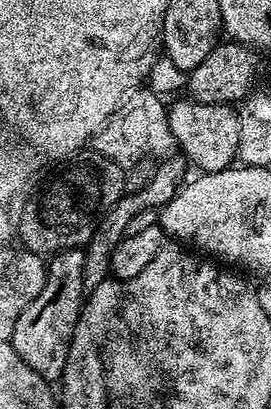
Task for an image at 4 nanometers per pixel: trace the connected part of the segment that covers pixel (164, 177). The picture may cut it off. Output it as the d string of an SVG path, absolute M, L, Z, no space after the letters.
M174 154L166 157L158 163L155 174L152 175L151 181L143 190L125 192L108 208L105 212L105 217L98 222L95 234L91 234L89 243L83 249L85 254L83 278L85 279L86 289L92 290L105 280L110 279L111 254L115 250L117 243L130 231L129 223L133 217L142 213L143 210L151 210L153 208L160 210L169 204L171 198L175 196L186 181L188 177L187 170L189 171L189 163L184 155Z

